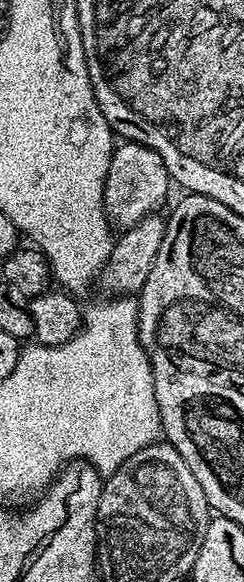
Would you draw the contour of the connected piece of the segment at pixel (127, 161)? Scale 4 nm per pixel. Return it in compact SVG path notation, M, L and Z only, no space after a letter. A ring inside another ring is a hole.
M121 142L113 149L105 183L105 212L118 229L134 228L145 216L154 215L171 189L163 158L142 144ZM118 224L118 225L117 225Z

